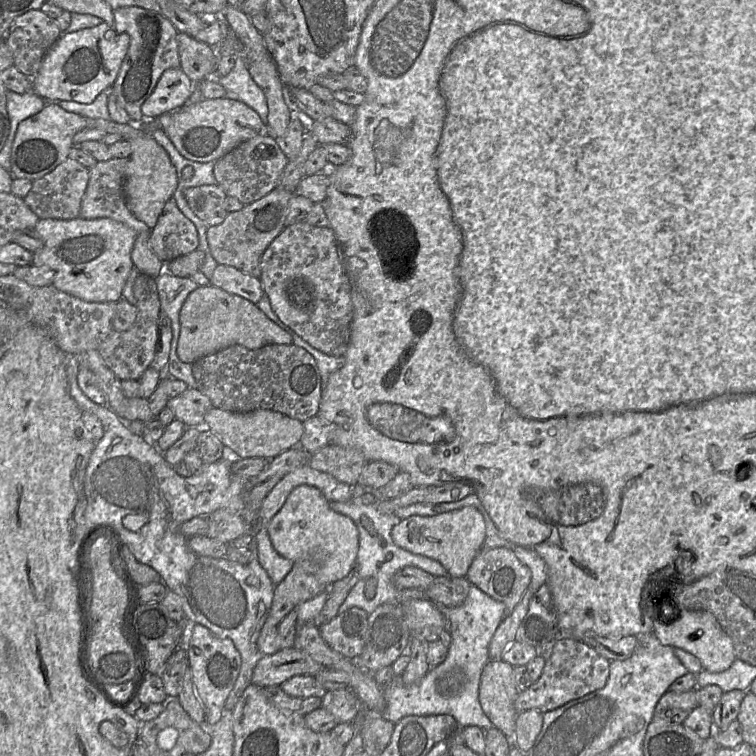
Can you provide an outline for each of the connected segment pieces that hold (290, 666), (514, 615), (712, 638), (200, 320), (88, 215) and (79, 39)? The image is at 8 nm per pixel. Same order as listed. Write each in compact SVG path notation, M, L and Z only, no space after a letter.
M281 648L272 655L263 656L256 664L251 683L259 686L280 686L285 680L301 674L315 676L323 666L305 652Z
M527 588L512 612L500 623L489 644L490 660L500 659L502 653L515 641L517 630L529 610L530 601L534 594Z
M665 602L657 605L657 611L663 619L654 615L652 633L661 644L689 652L700 660L703 670L711 673L724 672L733 664L736 659L733 642L713 614L688 610L677 604Z
M210 284L192 291L180 310L180 336L176 352L184 363L193 364L232 345L258 349L269 344L291 343L292 336L271 321L256 304Z
M112 158L97 162L89 171L89 181L81 203L80 216L83 219L110 218L120 222L137 234L151 229L138 220L129 210L124 193L124 172L127 159Z
M105 22L92 28L62 34L45 54L31 89L45 101L92 103L102 91L109 91L128 51L130 38Z

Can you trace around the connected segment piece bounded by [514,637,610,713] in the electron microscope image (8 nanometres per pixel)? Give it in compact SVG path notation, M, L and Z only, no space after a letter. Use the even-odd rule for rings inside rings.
M557 637L551 656L546 659L540 678L526 690L519 692L514 706L517 713L536 709L542 713L594 692L606 684L610 661L592 647L572 637Z

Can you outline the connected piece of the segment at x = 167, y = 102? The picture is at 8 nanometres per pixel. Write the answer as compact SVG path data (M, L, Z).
M179 67L165 70L153 92L141 106L143 118L156 119L182 107L191 92L192 81Z

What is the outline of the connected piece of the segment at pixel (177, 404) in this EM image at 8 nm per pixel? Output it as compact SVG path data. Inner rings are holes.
M188 388L182 394L169 398L167 405L177 420L187 428L204 427L205 414L213 407L210 399L198 389Z

